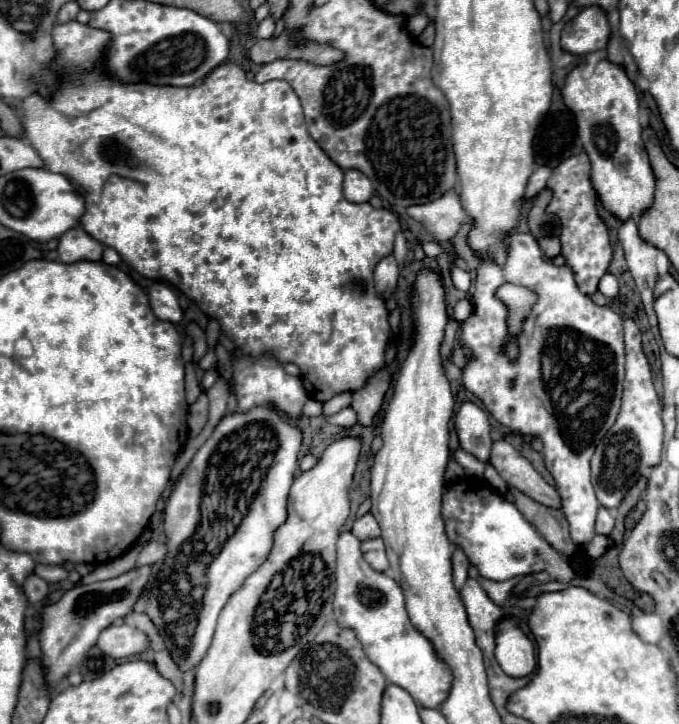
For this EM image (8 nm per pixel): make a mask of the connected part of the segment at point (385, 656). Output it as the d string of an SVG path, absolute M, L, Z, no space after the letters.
M342 532L336 546L338 568L334 616L338 624L342 628L354 628L366 656L382 670L390 684L404 688L422 708L440 708L440 704L448 698L452 672L436 654L432 642L412 626L400 586L388 574L380 574L366 564L360 552L360 540L352 532Z

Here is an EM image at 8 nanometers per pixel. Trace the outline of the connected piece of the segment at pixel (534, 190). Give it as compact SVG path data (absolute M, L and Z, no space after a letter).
M540 166L532 176L530 176L530 180L528 180L528 188L526 188L526 198L532 198L532 196L536 196L540 190L544 190L546 188L546 180L550 178L550 174L552 174L552 168L550 166Z

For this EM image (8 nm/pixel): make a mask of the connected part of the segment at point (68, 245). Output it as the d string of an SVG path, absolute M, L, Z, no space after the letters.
M76 226L68 230L58 244L58 254L60 262L64 264L74 264L80 260L90 260L90 262L100 262L102 260L102 244L96 242L88 232L84 232L82 226Z

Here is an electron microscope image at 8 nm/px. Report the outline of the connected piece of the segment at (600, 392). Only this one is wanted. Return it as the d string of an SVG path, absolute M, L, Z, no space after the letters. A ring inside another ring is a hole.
M510 234L510 254L504 268L492 262L478 264L476 288L474 288L474 310L462 322L460 344L468 354L468 362L462 368L464 386L486 406L486 410L504 426L520 434L540 436L544 442L544 460L548 470L556 480L556 488L562 496L562 512L570 522L572 540L578 546L586 546L596 536L596 512L600 508L594 486L590 480L590 458L596 444L612 428L622 396L624 382L624 338L622 338L622 318L610 306L598 306L588 294L582 294L574 272L568 264L554 266L552 260L540 250L532 234ZM514 282L538 292L538 302L532 314L526 318L520 332L520 356L516 362L506 360L500 352L506 342L506 306L494 298L494 292L500 284Z

